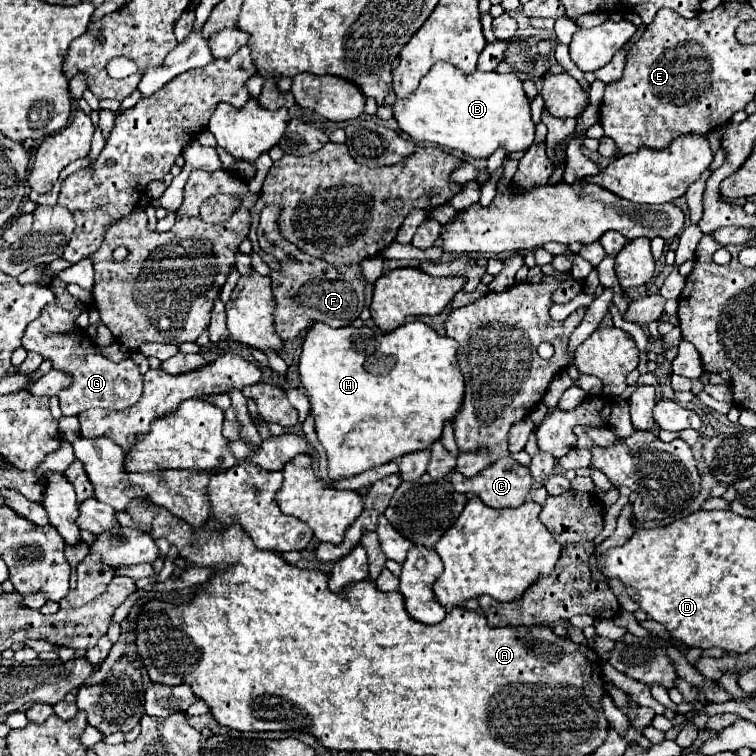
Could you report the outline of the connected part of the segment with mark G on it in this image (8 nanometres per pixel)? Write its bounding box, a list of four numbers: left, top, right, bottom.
[23,277,141,415]

